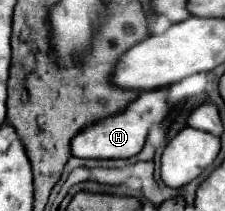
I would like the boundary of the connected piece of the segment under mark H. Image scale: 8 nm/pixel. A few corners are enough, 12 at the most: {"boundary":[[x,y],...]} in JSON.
{"boundary":[[167,89],[145,91],[87,125],[73,157],[129,159],[169,113]]}

